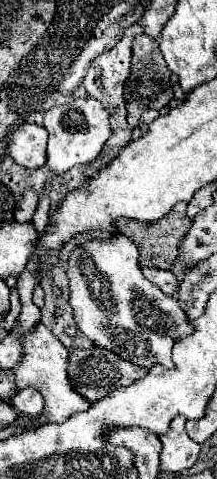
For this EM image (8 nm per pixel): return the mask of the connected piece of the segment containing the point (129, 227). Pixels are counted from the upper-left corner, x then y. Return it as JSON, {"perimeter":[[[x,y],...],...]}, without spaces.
{"perimeter":[[[177,203],[163,219],[159,219],[159,223],[119,219],[121,233],[135,241],[139,247],[141,265],[155,269],[169,269],[173,265],[179,249],[179,239],[185,231],[189,231],[191,225],[185,209],[185,203]]]}

